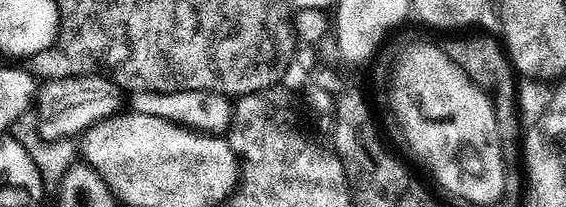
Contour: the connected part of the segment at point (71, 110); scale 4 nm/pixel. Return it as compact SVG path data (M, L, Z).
M78 74L72 78L49 78L38 87L37 113L39 131L45 140L74 139L95 122L120 113L124 91L103 74Z

